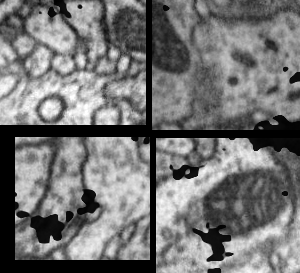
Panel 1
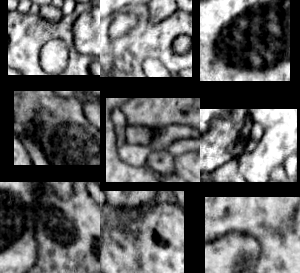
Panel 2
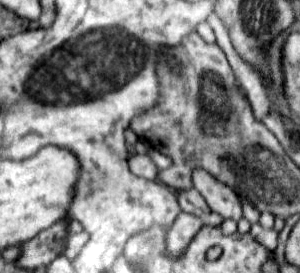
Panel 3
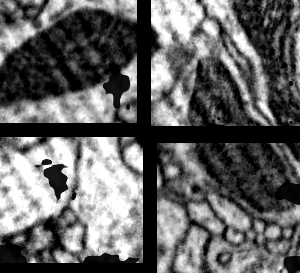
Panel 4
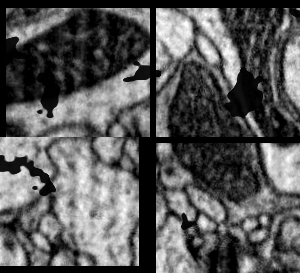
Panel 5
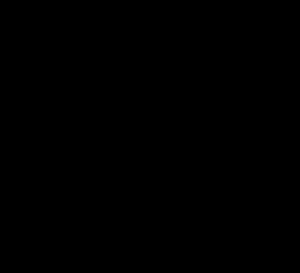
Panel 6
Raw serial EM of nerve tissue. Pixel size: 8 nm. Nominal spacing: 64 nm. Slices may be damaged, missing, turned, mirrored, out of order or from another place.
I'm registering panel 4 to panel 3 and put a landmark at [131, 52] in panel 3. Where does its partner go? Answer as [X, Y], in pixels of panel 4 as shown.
[118, 38]

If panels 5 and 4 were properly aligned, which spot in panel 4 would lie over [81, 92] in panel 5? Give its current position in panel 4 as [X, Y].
[84, 91]

